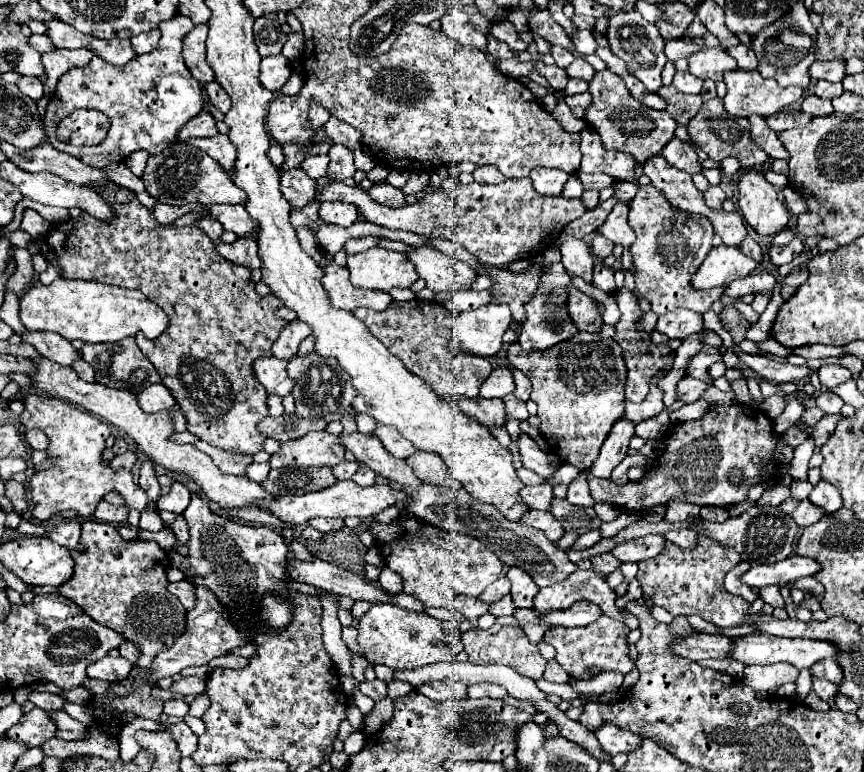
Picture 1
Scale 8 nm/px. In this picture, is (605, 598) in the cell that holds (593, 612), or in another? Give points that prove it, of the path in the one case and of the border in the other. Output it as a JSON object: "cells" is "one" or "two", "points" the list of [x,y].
{"cells":"two","points":[[554,611],[567,610],[569,607],[572,607],[572,604],[579,602],[581,599],[585,599],[585,601],[594,601],[602,609],[603,613]]}

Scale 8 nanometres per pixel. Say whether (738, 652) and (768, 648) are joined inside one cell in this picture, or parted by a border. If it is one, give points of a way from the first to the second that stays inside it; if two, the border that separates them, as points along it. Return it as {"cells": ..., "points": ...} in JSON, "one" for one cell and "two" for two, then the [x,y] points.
{"cells":"one","points":[[748,655]]}

